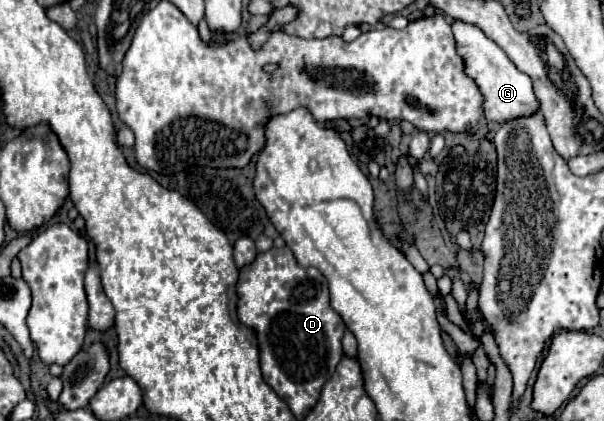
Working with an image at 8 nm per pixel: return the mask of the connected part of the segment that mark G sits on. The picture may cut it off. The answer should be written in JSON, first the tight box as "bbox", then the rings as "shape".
{"bbox":[453,20,539,124],"shape":[[[455,20],[453,22],[453,34],[457,40],[459,54],[465,60],[465,72],[479,84],[481,94],[485,96],[485,118],[487,120],[497,122],[497,124],[505,124],[505,122],[515,120],[515,118],[531,116],[539,110],[539,100],[535,98],[531,78],[527,74],[523,74],[507,58],[507,54],[491,38],[487,38],[483,34],[483,30],[479,30],[473,24]]]}

